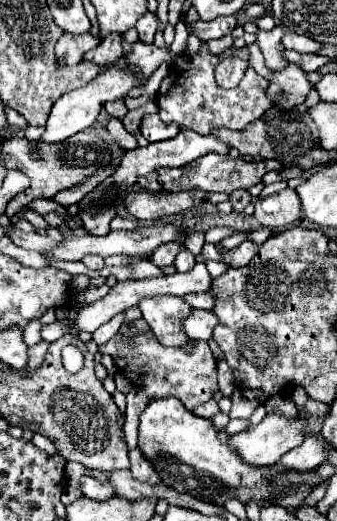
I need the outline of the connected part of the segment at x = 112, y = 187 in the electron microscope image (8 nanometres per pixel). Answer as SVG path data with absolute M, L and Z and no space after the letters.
M184 130L184 132L178 132L176 138L172 140L166 140L166 142L154 142L154 144L148 144L146 148L134 148L134 150L128 150L118 166L118 170L106 178L104 182L100 182L90 194L86 194L80 202L78 202L78 218L82 220L84 228L88 230L88 234L108 234L110 232L110 220L118 214L118 206L116 204L118 200L122 202L124 194L128 192L130 186L136 184L136 178L138 176L144 176L160 166L168 166L168 168L176 168L176 166L184 166L204 154L210 154L210 152L220 152L220 154L228 154L228 146L226 144L220 144L220 140L212 138L212 136L202 136L198 132L190 132L190 130Z

